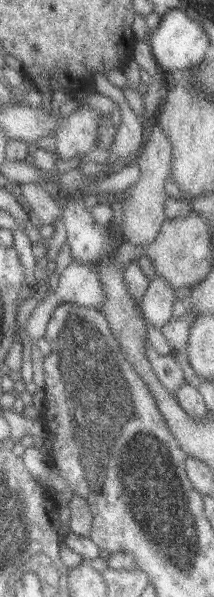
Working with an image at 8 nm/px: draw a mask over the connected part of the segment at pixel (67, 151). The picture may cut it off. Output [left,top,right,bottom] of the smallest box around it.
[54,105,100,160]

